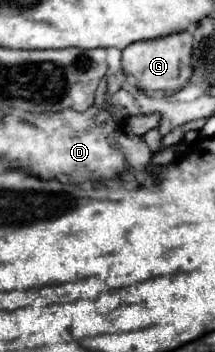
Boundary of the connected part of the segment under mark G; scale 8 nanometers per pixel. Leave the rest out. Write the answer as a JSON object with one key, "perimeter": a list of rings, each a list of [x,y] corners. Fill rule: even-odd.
{"perimeter":[[[185,31],[183,35],[167,35],[167,39],[155,39],[155,41],[147,41],[147,43],[131,43],[131,47],[123,49],[121,69],[127,75],[137,79],[139,89],[143,93],[173,95],[177,89],[187,87],[187,83],[191,81],[193,67],[187,67],[187,73],[183,73],[183,83],[179,83],[179,59],[187,51],[193,51],[193,37],[189,31]]]}

